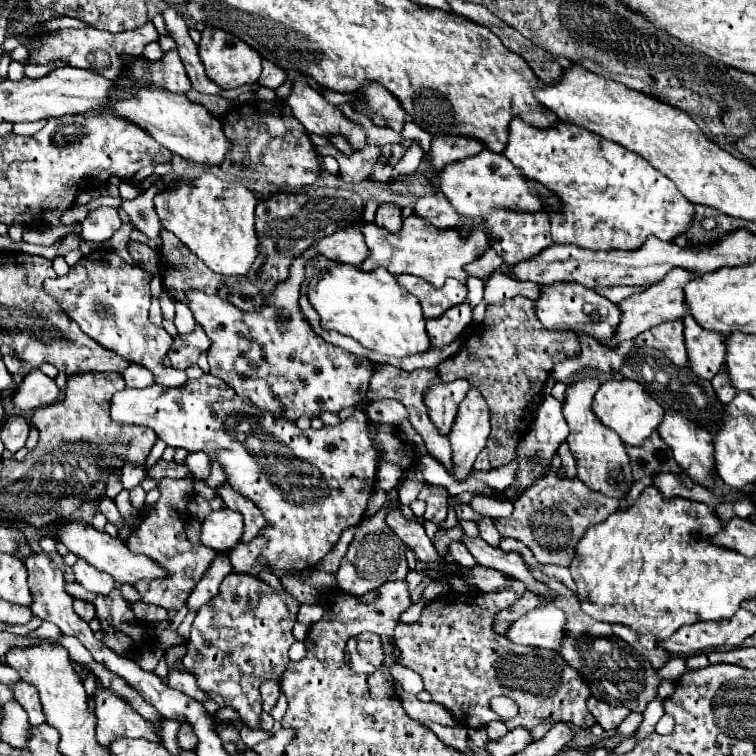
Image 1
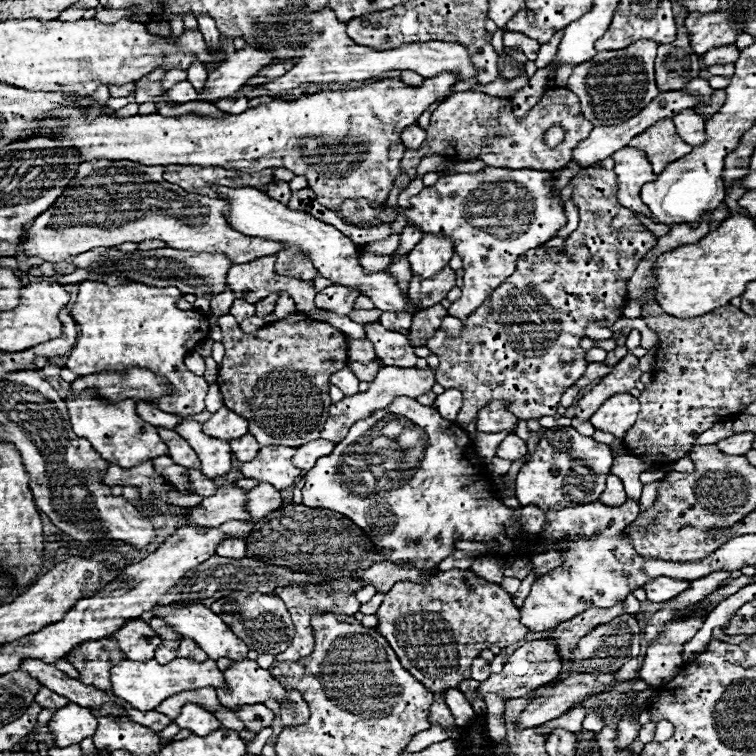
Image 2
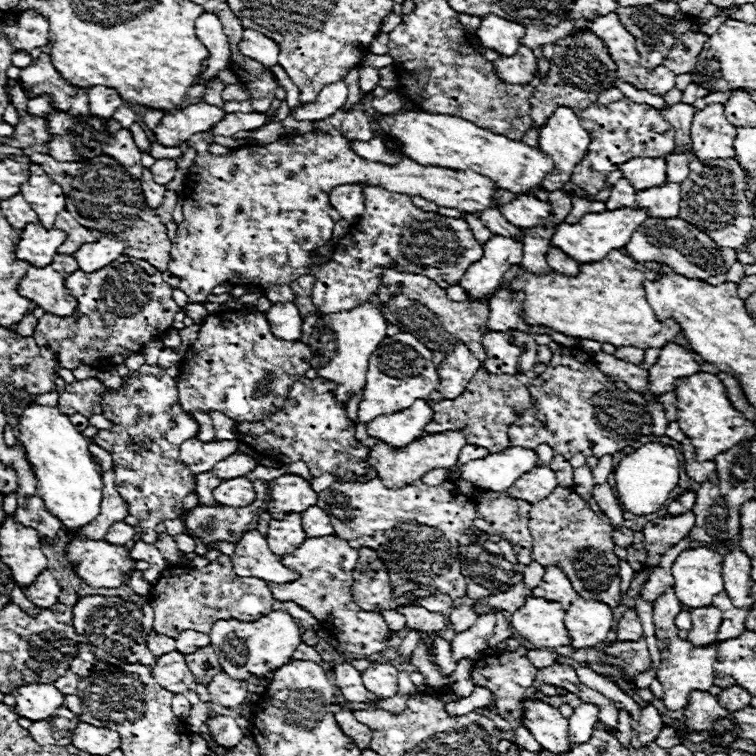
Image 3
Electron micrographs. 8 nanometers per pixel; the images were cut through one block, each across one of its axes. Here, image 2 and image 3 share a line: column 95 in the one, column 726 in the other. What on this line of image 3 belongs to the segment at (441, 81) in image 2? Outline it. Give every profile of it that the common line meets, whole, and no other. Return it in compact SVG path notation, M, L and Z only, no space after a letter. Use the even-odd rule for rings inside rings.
M710 104L698 110L692 120L692 150L698 160L734 158L732 140L736 128L724 116L724 104Z

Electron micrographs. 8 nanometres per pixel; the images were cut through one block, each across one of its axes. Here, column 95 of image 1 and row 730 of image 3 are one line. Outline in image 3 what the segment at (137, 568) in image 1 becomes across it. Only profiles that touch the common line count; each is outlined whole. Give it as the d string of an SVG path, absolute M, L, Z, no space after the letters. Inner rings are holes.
M536 698L522 700L522 722L542 750L550 750L554 754L570 750L568 720L550 704Z

